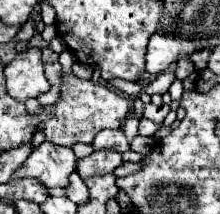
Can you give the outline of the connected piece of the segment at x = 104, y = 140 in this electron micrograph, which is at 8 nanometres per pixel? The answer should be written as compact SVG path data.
M103 129L95 135L93 149L113 149L113 151L125 153L129 149L129 143L121 129Z

